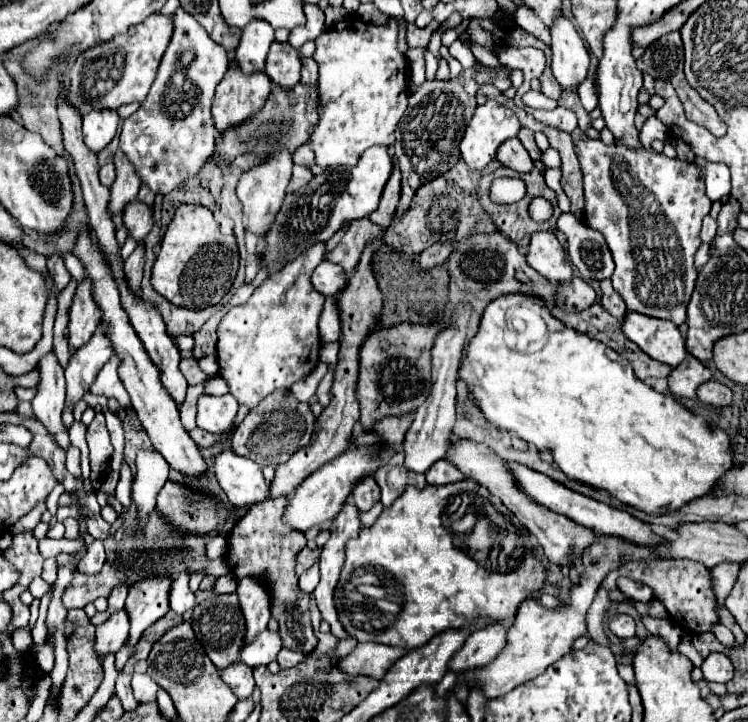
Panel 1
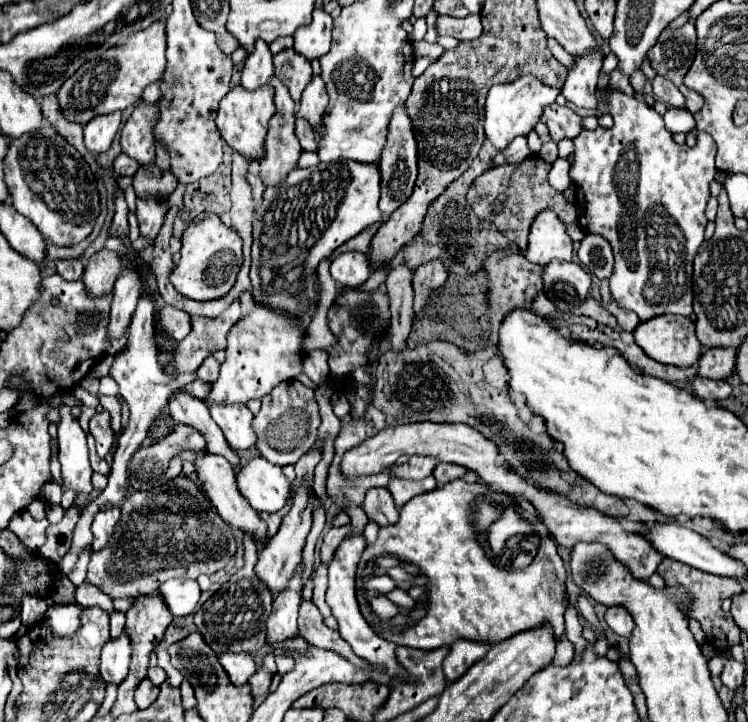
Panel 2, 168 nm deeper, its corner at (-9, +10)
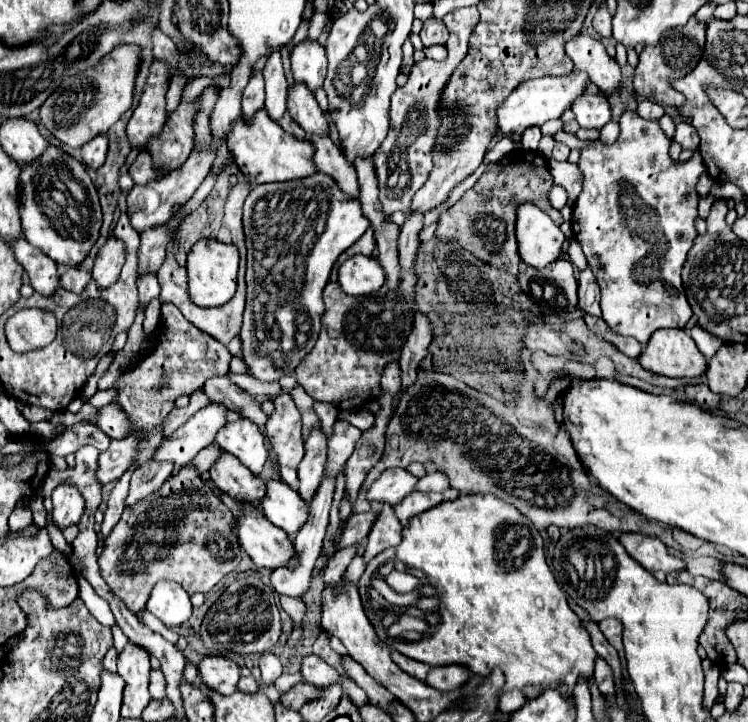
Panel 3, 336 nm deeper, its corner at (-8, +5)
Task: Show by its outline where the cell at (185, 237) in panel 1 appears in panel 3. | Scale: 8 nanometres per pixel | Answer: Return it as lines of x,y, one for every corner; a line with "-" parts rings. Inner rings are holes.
201,238
197,246
187,256
187,290
189,298
203,308
223,306
229,302
237,288
237,266
239,266
239,250
233,244
223,244
215,238

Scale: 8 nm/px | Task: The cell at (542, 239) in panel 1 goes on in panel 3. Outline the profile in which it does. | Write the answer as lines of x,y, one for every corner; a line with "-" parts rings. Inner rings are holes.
523,204
517,210
517,242
521,260
531,268
543,270
561,256
565,236
543,210

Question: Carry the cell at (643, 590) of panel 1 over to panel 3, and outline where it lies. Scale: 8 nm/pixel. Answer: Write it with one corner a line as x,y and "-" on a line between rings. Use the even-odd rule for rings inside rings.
621,534
619,542
627,550
627,554
651,574
657,570
663,570
665,574
669,574
685,568
685,564
679,558
673,558
667,552
665,544
659,538
643,536
643,534

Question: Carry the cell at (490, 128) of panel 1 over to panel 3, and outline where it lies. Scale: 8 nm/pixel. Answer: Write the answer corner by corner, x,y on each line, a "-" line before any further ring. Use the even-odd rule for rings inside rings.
571,72
569,76
557,76
557,78
537,78
537,80
525,80
521,82
501,106
497,106
497,124
501,136
509,138
511,142
519,142
523,132
531,126
543,126
547,120
561,118
561,114
571,106
571,102
583,92
587,86
589,76
585,72

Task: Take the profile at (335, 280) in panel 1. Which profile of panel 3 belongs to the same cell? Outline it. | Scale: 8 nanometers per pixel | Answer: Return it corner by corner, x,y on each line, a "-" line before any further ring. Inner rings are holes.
355,254
339,266
339,284
345,294
363,296
379,290
385,282
385,272
371,256

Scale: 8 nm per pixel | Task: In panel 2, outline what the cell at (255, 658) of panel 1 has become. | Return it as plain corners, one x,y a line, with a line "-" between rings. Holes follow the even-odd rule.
304,563
298,565
294,577
288,581
288,585
278,593
274,599
274,611
268,619
268,643
274,641
286,641
298,633
298,607
302,601
302,571

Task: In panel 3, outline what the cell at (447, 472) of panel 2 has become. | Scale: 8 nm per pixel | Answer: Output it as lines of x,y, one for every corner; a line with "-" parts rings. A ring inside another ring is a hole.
441,470
425,474
421,478
421,482
417,484
417,490
421,490
421,492
445,492
449,488
451,488
449,478
445,478
445,474
441,474

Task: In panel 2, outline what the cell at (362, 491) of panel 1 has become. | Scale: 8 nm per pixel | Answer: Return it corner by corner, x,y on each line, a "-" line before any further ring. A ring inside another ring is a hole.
370,489
364,499
364,511
370,521
378,527
388,527
398,523
398,509
388,489

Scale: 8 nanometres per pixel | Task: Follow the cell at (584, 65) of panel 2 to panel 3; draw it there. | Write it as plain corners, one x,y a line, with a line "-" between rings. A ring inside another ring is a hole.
585,92
573,102
571,110
581,128
603,128
611,120
611,108
605,96

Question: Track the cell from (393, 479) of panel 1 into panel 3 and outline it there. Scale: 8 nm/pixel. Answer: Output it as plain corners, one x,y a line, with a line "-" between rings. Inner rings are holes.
413,490
411,494
407,494
399,506
393,506
397,518
403,522
403,526
407,524
407,520
415,514
421,514
433,506
437,506
439,502
443,502
443,494
437,492
429,492
429,494
421,494
419,490

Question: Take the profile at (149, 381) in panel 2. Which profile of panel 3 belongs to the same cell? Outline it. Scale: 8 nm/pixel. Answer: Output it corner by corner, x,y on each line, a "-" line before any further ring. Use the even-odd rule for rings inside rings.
149,274
149,276
139,278
137,288
139,288
139,304
141,304
143,310
149,306
151,300
159,298
159,284
157,284
155,274

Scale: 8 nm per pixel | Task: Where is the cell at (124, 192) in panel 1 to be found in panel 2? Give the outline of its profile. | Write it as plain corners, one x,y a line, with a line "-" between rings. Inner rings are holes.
140,101
126,125
122,127
120,145
122,151
134,157
140,165
154,161
154,125
158,121
158,105

